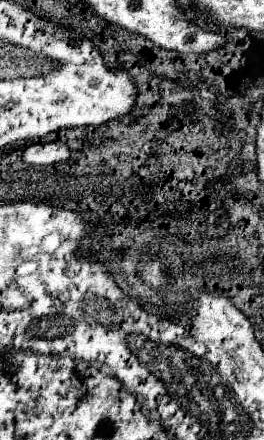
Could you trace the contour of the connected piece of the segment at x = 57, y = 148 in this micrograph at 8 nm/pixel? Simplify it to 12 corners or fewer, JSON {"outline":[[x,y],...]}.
{"outline":[[62,141],[36,143],[24,149],[28,165],[50,165],[68,159]]}

